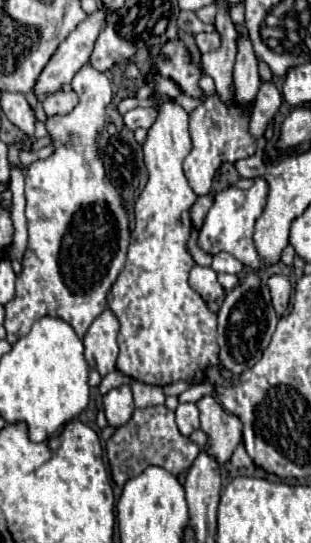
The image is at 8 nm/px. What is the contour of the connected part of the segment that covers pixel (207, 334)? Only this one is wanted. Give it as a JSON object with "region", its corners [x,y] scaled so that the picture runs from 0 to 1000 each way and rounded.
{"region":[[[569,190],[505,193],[511,215],[479,238],[473,260],[460,267],[466,308],[479,315],[479,333],[453,352],[434,374],[434,418],[415,440],[415,462],[395,499],[344,540],[344,562],[363,580],[383,587],[383,657],[376,680],[453,705],[531,713],[576,698],[653,698],[666,672],[704,672],[704,639],[698,639],[698,580],[666,569],[659,554],[608,525],[608,499],[627,481],[601,459],[601,444],[621,422],[614,381],[633,370],[633,359],[601,337],[588,319],[588,297],[614,278],[608,252],[608,212]]]}

